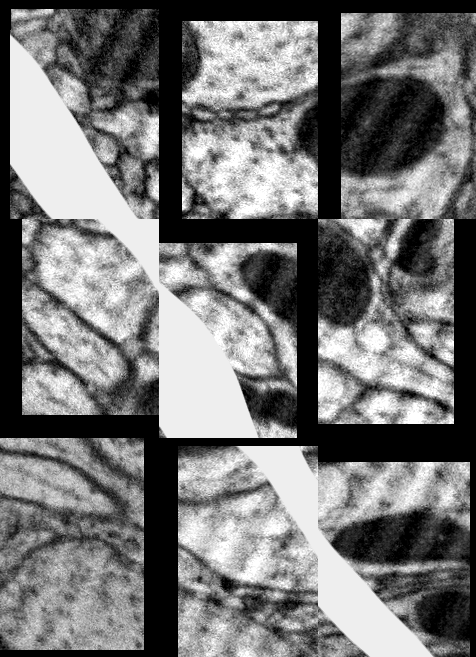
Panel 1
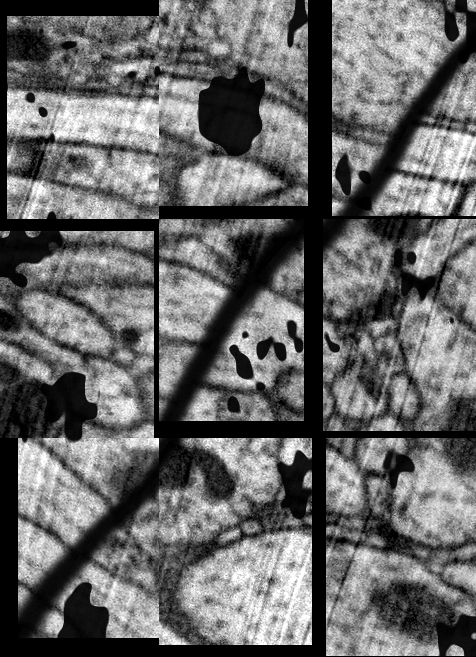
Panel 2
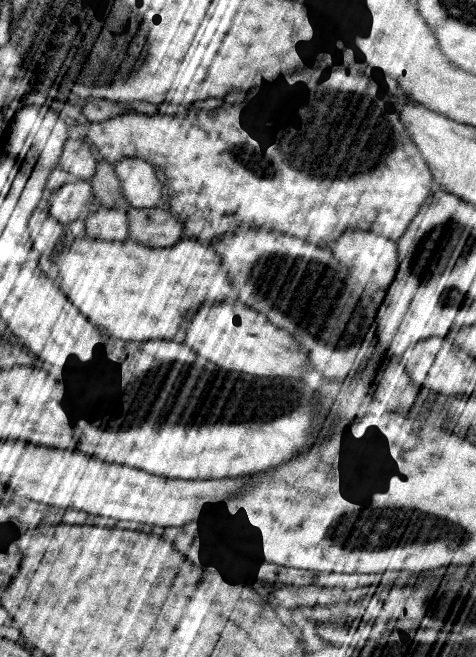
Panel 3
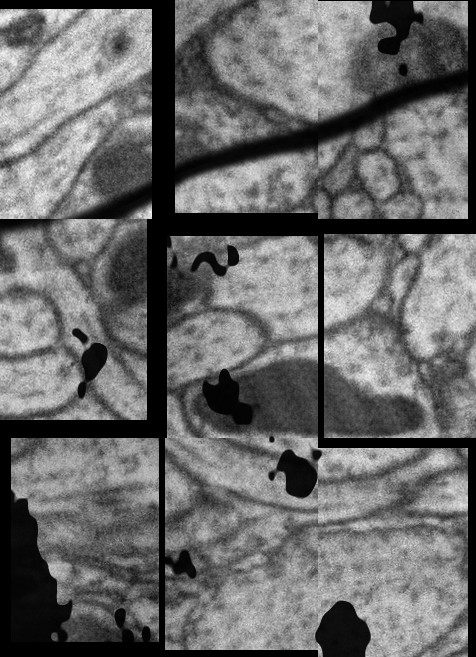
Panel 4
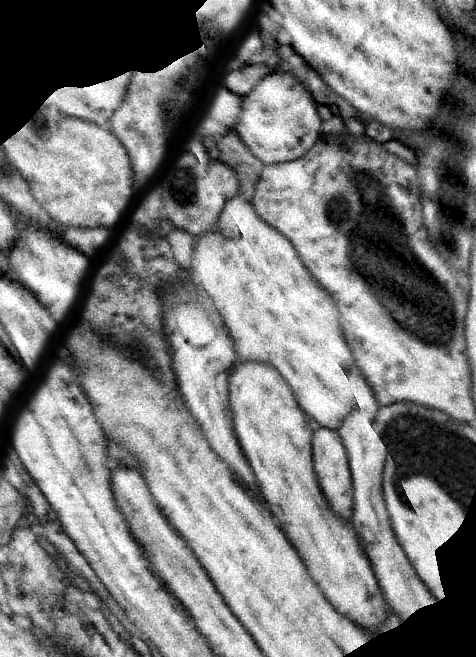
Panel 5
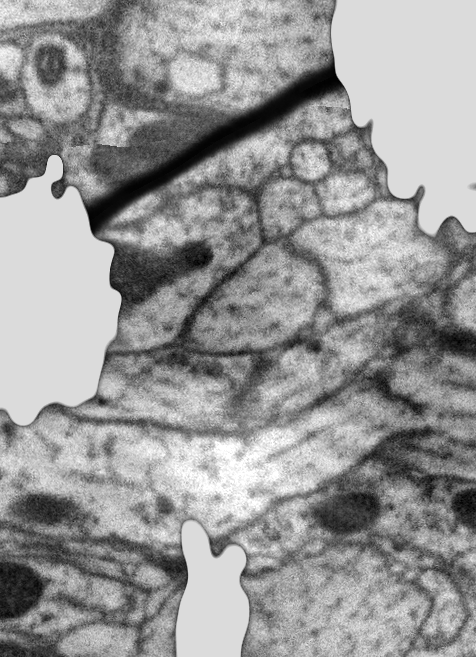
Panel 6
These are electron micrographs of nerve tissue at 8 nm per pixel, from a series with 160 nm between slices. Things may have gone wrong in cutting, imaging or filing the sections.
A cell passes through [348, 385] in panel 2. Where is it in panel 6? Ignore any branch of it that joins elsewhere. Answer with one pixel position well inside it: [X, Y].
[342, 193]

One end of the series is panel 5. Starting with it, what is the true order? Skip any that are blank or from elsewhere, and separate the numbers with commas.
5, 2, 4, 3, 1, 6

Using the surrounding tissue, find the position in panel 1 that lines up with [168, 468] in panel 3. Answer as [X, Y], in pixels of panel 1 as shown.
[125, 484]

